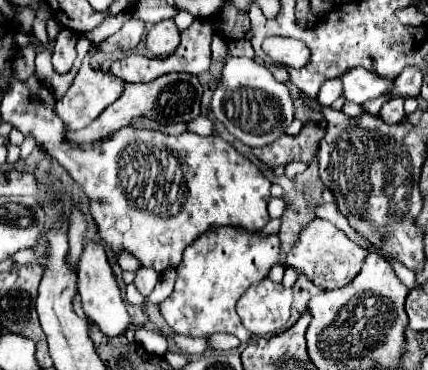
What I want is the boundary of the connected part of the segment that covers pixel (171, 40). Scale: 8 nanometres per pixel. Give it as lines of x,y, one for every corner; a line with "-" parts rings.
160,20
154,24
146,34
146,46
158,58
172,54
180,46
180,30
174,20

